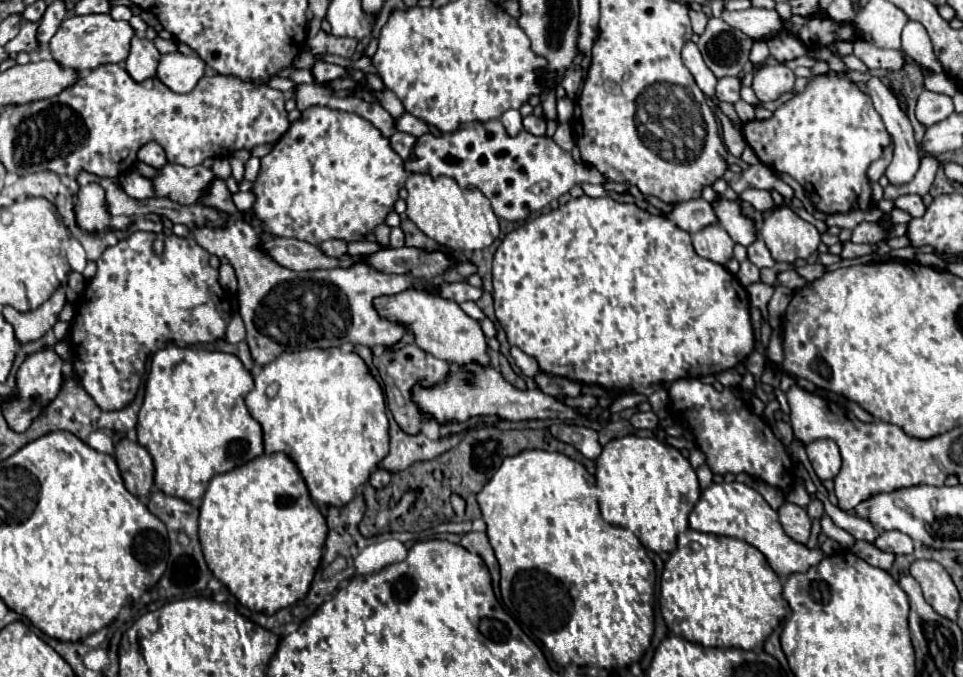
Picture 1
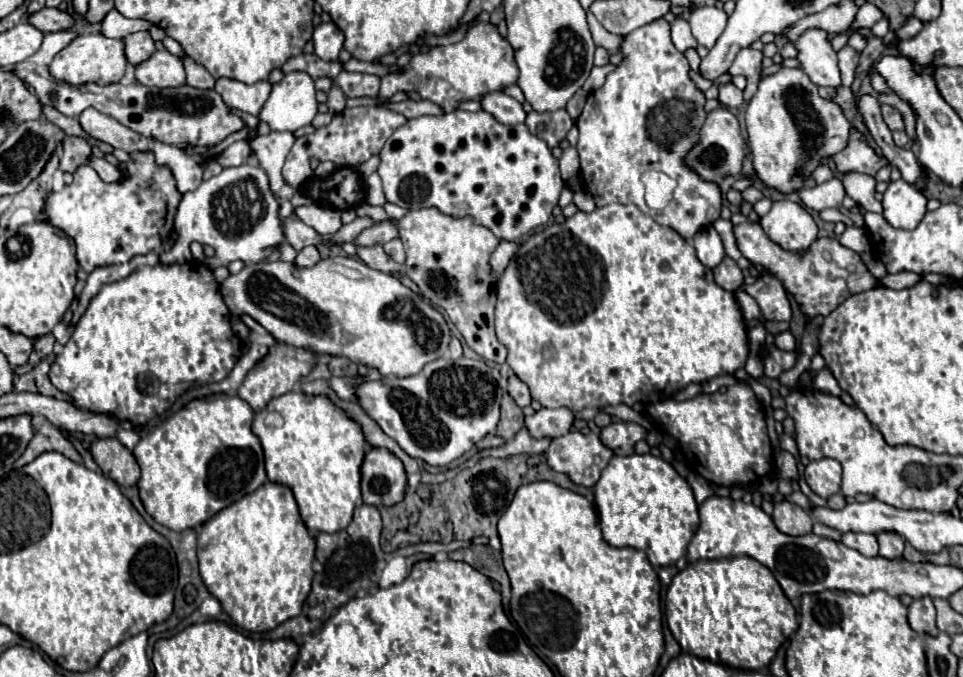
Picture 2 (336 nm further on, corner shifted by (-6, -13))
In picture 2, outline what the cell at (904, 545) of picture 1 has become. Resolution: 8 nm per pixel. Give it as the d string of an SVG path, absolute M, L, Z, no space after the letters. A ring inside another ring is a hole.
M847 532L843 534L841 540L847 548L853 548L857 552L861 552L863 556L871 556L875 558L879 554L879 544L877 538L873 534L863 534L863 532Z

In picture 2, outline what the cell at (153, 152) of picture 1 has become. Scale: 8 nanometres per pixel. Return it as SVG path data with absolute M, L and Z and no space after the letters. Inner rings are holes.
M87 108L81 114L79 122L91 136L111 144L113 148L125 150L129 154L131 152L149 152L149 140L143 134L133 132L131 128L125 128L123 124L119 124L111 116L97 112L95 108Z

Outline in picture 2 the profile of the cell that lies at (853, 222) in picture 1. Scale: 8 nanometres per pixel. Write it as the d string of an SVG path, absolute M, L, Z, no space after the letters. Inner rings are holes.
M849 172L843 178L843 186L847 196L851 196L859 206L863 206L867 212L883 212L883 206L875 200L876 179L873 176Z

